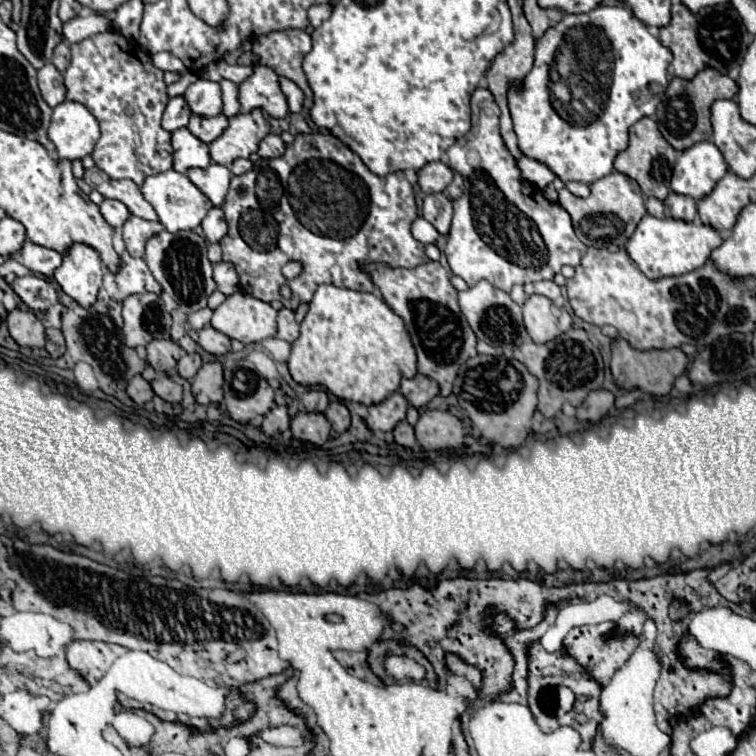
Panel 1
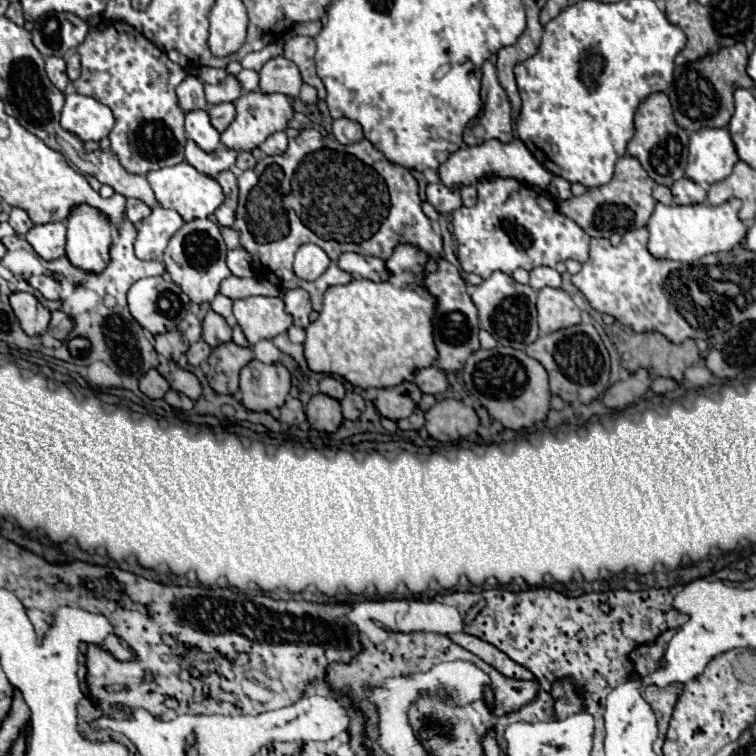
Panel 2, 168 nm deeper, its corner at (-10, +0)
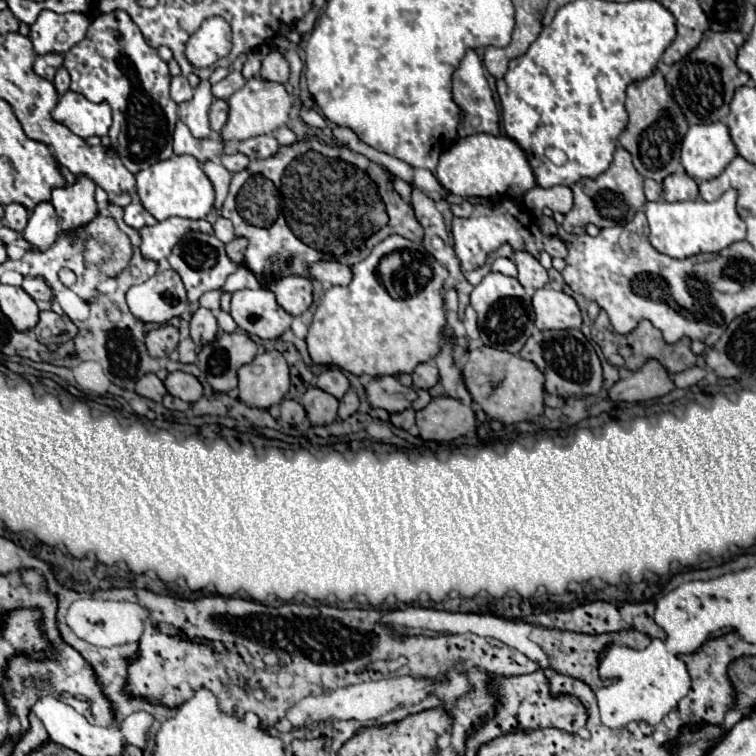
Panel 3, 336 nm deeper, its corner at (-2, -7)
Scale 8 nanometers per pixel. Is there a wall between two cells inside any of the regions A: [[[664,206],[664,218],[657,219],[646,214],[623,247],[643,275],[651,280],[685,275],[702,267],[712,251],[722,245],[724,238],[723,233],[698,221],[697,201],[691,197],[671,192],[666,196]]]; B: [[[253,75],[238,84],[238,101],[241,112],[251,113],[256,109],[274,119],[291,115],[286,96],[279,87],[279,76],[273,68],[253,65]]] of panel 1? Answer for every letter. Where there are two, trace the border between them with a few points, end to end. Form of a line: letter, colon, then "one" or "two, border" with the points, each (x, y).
A: two, border (665, 216), (686, 221), (697, 221)
B: one

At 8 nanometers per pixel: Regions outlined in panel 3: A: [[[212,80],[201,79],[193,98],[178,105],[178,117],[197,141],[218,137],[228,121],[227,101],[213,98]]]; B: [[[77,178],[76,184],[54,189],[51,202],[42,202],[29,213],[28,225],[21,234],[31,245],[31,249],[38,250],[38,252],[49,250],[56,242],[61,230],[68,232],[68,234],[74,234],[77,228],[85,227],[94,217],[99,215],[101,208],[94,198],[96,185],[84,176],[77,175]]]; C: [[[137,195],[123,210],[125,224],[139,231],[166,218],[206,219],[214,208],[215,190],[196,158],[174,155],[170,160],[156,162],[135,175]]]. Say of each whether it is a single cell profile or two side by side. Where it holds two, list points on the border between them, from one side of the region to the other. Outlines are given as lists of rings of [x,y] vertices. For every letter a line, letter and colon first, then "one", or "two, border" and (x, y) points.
A: two, border (214, 98), (208, 111), (208, 124), (214, 135)
B: two, border (51, 202), (56, 216), (61, 229)
C: two, border (136, 195), (141, 203), (159, 220)

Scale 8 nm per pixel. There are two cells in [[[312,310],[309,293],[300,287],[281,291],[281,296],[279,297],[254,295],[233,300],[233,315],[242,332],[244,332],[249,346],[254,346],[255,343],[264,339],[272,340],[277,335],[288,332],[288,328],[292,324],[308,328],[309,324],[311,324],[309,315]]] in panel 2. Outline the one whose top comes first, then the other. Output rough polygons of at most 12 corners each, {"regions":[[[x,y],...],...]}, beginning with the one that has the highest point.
{"regions":[[[296,287],[281,291],[293,324],[308,328],[313,310],[309,293]],[[281,296],[233,300],[249,346],[288,332]]]}

